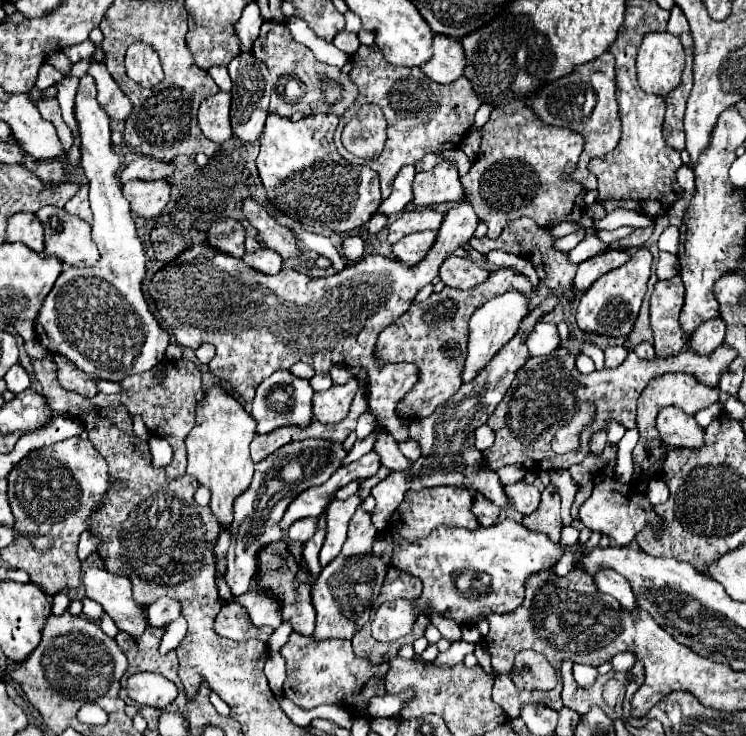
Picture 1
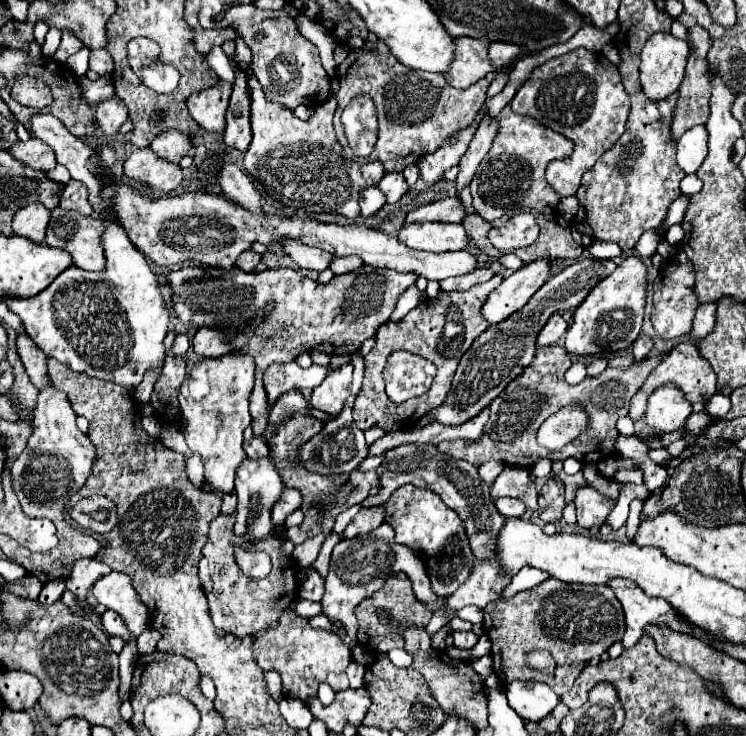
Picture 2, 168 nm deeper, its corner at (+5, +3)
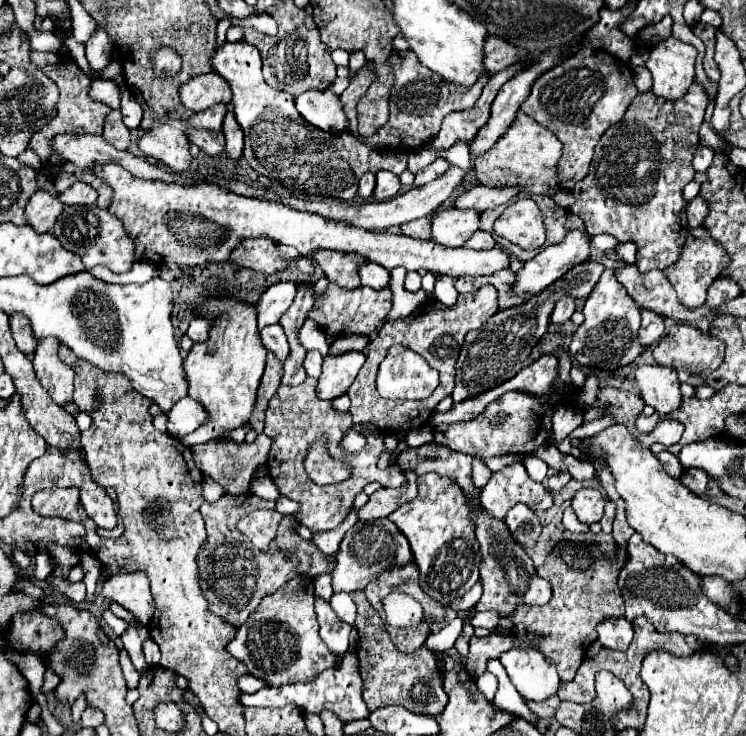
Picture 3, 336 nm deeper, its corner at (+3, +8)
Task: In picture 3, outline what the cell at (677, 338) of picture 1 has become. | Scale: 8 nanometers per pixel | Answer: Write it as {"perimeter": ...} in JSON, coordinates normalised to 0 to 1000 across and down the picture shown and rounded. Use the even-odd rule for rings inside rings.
{"perimeter":[[[922,310],[922,326],[917,332],[917,345],[912,345],[912,353],[903,361],[898,361],[895,367],[890,367],[890,372],[895,372],[895,380],[906,391],[906,399],[909,399],[912,410],[922,418],[933,418],[933,416],[946,410],[946,397],[949,397],[952,386],[976,361],[979,361],[976,342],[968,337],[968,332],[962,332],[949,318],[946,310]]]}

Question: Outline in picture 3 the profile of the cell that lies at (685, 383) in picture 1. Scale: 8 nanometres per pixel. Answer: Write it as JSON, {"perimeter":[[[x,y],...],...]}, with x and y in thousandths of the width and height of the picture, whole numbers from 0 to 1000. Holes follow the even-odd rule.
{"perimeter":[[[903,440],[895,454],[885,462],[885,467],[877,470],[877,486],[887,497],[901,497],[909,503],[912,519],[922,522],[941,522],[949,503],[960,503],[971,489],[971,465],[944,454],[938,446],[928,440]]]}

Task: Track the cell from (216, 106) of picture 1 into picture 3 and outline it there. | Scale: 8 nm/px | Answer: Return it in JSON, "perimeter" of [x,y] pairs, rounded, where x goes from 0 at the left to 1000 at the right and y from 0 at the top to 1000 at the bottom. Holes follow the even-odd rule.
{"perimeter":[[[290,98],[268,101],[241,117],[241,136],[249,149],[268,152],[292,139],[308,139],[311,122]]]}

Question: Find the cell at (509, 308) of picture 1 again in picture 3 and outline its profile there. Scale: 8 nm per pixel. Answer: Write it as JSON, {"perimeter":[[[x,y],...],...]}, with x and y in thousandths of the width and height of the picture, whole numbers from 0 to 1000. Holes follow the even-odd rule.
{"perimeter":[[[767,313],[751,332],[732,334],[724,345],[718,345],[713,353],[708,353],[700,367],[692,370],[689,397],[692,399],[705,399],[705,397],[721,399],[729,391],[735,391],[737,386],[743,386],[745,380],[751,380],[767,361],[775,361],[780,356],[788,356],[788,351],[791,351],[791,321],[786,315]]]}

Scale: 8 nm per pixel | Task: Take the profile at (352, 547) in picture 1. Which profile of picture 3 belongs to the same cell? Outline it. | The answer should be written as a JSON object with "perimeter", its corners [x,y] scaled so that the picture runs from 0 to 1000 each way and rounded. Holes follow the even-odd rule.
{"perimeter":[[[544,639],[544,649],[547,649],[547,660],[542,663],[509,663],[507,668],[501,668],[496,674],[496,679],[483,690],[480,704],[483,707],[504,707],[504,704],[515,704],[520,698],[525,698],[528,693],[534,693],[534,688],[539,688],[542,682],[550,682],[558,677],[560,666],[558,666],[558,644],[552,644],[552,639]]]}

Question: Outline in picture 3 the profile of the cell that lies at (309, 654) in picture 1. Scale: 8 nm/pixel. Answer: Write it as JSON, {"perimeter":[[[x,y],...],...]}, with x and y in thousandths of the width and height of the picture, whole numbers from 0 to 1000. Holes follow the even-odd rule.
{"perimeter":[[[399,783],[383,791],[367,807],[357,810],[319,853],[314,870],[306,875],[306,886],[319,899],[330,902],[335,918],[343,918],[359,932],[416,927],[432,910],[442,908],[448,889],[440,883],[440,878],[434,878],[426,861],[418,788]]]}

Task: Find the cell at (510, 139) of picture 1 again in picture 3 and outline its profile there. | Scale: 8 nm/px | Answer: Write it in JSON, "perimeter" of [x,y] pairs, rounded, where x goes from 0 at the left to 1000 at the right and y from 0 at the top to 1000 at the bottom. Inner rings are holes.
{"perimeter":[[[694,152],[692,163],[684,168],[678,182],[673,182],[657,204],[651,204],[643,215],[635,217],[635,231],[643,250],[649,253],[700,250],[702,261],[740,266],[748,258],[748,236],[745,236],[748,215],[751,215],[751,190],[737,177],[729,177],[729,171],[724,171],[718,163],[708,160],[708,155]]]}

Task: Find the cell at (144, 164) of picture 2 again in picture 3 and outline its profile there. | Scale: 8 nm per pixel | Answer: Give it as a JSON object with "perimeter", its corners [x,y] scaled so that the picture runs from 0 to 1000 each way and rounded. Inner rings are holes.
{"perimeter":[[[217,168],[188,188],[188,204],[201,215],[223,223],[233,234],[252,231],[257,212],[255,212],[255,190],[252,185],[233,171]]]}

